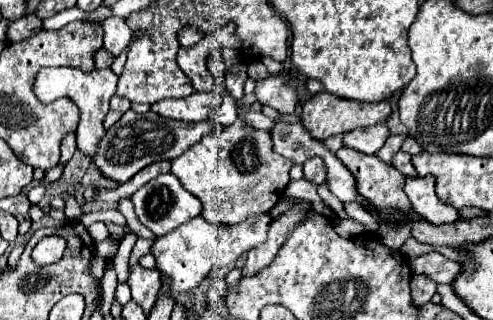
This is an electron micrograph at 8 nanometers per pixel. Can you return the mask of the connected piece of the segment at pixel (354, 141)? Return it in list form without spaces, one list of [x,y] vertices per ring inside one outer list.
[[[375,124],[371,128],[359,128],[343,134],[343,146],[359,150],[363,154],[375,154],[385,138],[389,136],[389,128],[385,124]]]

